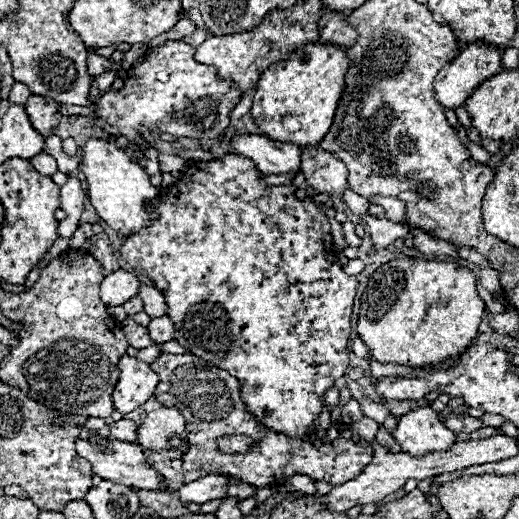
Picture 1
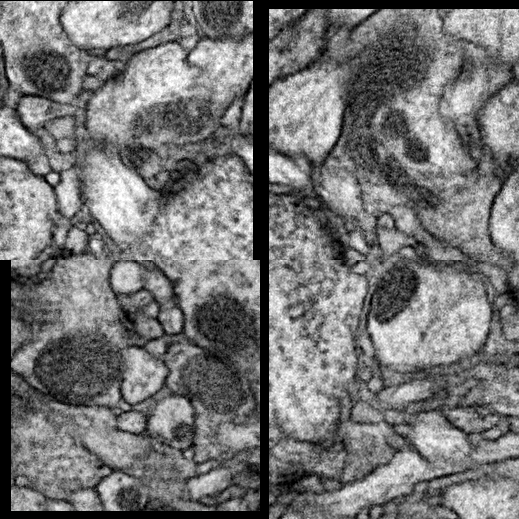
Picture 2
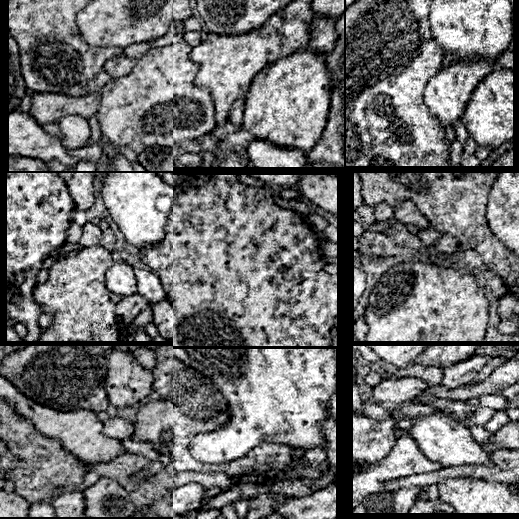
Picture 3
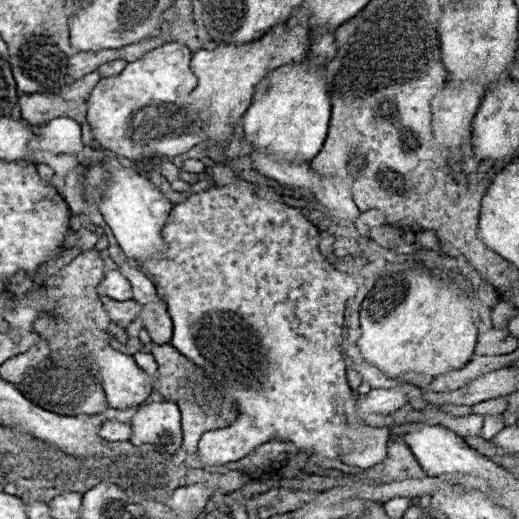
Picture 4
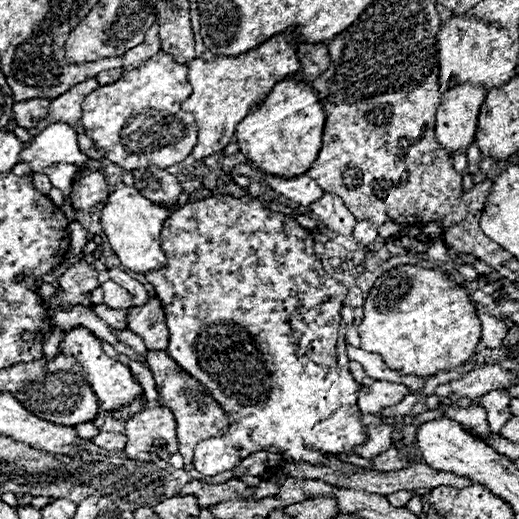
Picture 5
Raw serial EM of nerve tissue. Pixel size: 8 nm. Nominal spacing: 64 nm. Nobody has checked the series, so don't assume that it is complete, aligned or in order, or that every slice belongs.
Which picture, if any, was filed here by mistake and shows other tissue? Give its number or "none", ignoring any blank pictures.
none

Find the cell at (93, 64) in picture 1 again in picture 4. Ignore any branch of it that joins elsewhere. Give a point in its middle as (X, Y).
(111, 69)

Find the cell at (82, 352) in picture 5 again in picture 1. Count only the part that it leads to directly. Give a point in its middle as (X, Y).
(138, 382)

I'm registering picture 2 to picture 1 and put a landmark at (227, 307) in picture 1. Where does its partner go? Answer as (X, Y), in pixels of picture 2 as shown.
(238, 298)

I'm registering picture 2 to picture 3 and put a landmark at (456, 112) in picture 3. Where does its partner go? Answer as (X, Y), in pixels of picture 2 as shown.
(471, 128)

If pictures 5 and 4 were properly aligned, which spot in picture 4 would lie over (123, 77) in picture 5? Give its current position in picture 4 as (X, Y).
(127, 69)

